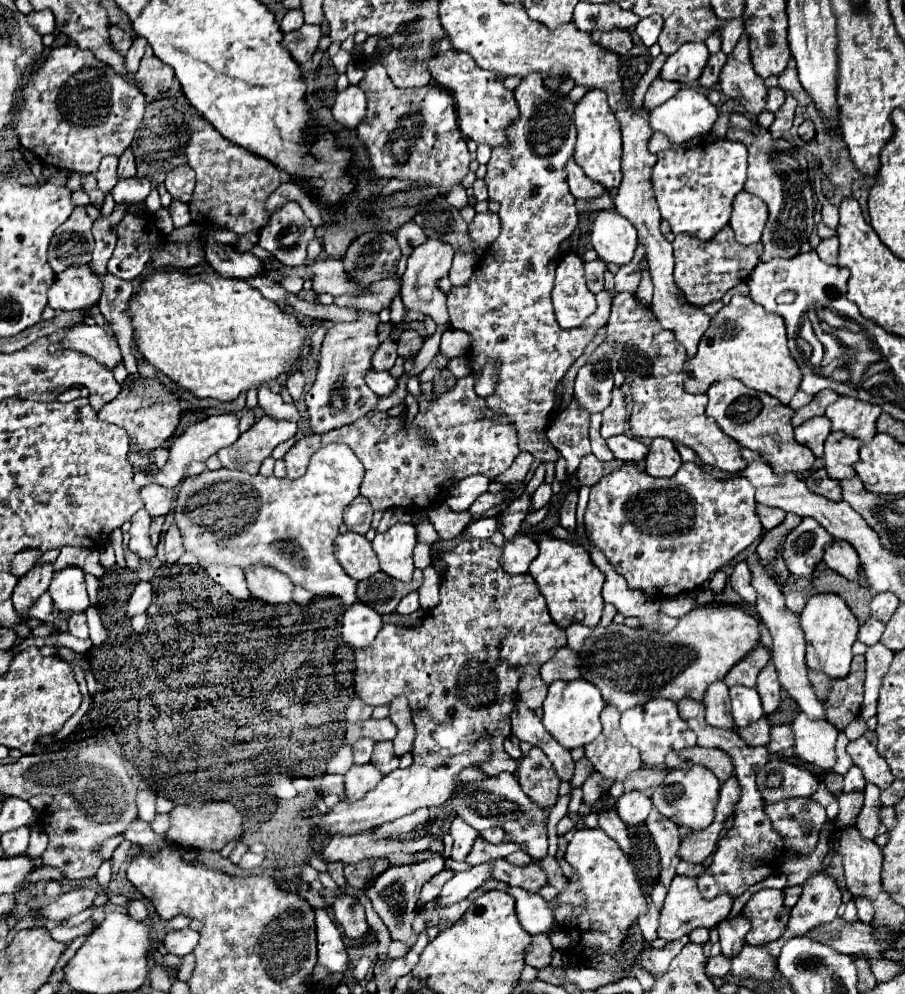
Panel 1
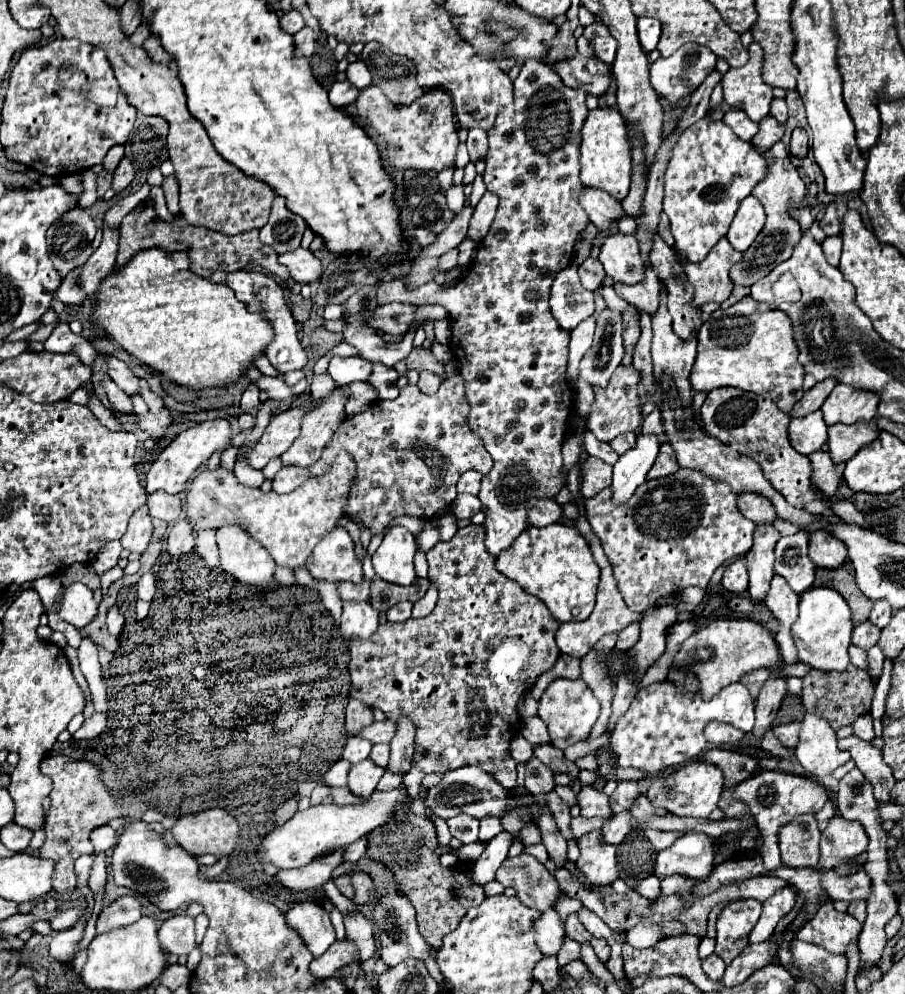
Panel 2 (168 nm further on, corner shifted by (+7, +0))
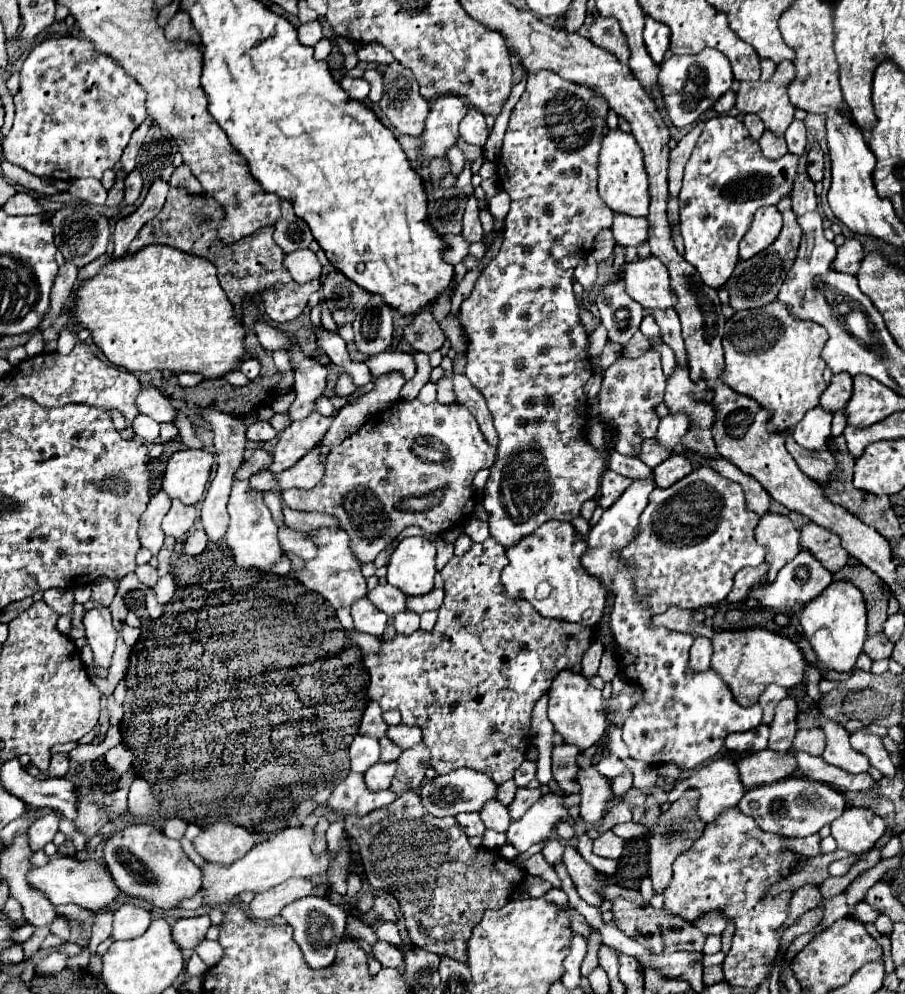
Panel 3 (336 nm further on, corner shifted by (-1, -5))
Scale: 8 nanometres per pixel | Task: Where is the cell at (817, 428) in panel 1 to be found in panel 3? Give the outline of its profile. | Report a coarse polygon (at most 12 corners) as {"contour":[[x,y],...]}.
{"contour":[[809,410],[793,428],[807,450],[827,450],[833,414]]}

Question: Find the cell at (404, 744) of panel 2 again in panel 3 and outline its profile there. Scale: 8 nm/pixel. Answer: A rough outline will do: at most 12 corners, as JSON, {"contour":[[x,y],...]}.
{"contour":[[419,742],[397,760],[391,792],[401,796],[425,780],[429,748]]}

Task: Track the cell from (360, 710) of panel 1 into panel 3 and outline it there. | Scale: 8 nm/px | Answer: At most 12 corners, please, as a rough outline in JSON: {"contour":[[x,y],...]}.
{"contour":[[371,702],[363,714],[359,732],[383,738],[387,724],[381,706]]}

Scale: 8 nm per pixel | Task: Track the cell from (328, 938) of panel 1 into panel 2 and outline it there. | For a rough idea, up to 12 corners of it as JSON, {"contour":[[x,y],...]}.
{"contour":[[297,903],[287,923],[301,935],[313,957],[335,941],[329,913]]}

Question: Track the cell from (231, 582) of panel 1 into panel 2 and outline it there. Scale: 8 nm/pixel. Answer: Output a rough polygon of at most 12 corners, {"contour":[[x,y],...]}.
{"contour":[[216,529],[198,531],[195,551],[211,569],[219,569]]}

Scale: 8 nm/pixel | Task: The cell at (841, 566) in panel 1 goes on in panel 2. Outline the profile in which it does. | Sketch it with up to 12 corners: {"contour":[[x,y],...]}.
{"contour":[[827,531],[809,537],[817,567],[839,569],[847,547]]}

